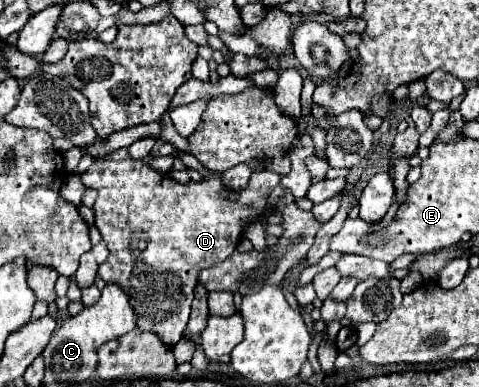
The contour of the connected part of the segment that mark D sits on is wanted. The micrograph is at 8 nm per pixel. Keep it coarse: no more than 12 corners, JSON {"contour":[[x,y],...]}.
{"contour":[[94,161],[98,275],[182,339],[198,273],[272,215],[282,175],[186,185]]}

